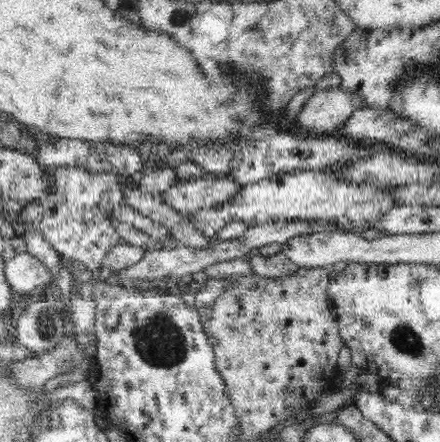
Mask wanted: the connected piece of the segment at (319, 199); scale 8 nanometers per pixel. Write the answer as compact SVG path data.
M293 171L290 173L280 173L270 178L259 180L254 184L242 185L236 194L225 200L222 204L213 207L199 208L195 211L182 213L188 219L188 223L199 230L207 237L213 237L218 231L223 230L229 223L242 221L250 227L264 222L274 222L274 220L326 220L339 224L341 228L360 234L363 230L370 230L374 222L380 220L379 216L393 206L393 198L387 196L384 190L375 186L352 186L343 180L338 180L335 176L330 178L326 171Z

